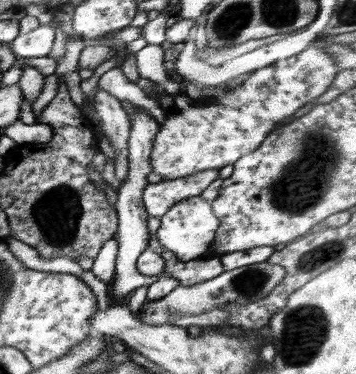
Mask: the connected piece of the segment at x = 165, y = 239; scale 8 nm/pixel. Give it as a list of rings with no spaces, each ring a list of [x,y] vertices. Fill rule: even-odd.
[[[201,197],[185,198],[181,199],[176,206],[171,207],[161,218],[156,237],[165,249],[174,254],[177,261],[185,263],[211,250],[213,238],[219,224],[219,219],[215,217],[210,209],[210,202]]]

